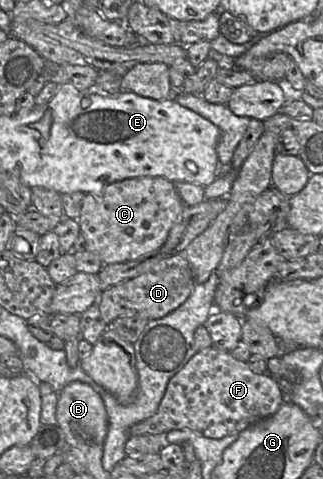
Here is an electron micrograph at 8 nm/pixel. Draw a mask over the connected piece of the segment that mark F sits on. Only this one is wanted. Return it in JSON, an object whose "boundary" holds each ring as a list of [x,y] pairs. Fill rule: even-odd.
{"boundary":[[[214,346],[198,351],[168,382],[156,412],[130,427],[130,436],[152,434],[163,437],[176,429],[191,429],[220,439],[240,433],[250,425],[274,415],[285,398],[266,372],[255,374],[246,362]]]}

